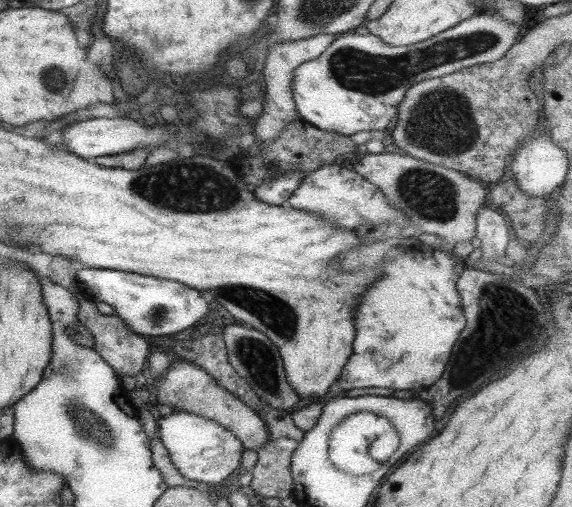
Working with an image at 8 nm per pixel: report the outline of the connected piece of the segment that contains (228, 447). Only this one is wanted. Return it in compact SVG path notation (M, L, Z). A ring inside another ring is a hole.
M172 410L166 416L157 416L158 437L167 451L170 462L182 477L212 486L222 482L241 465L241 442L216 421L184 411Z

